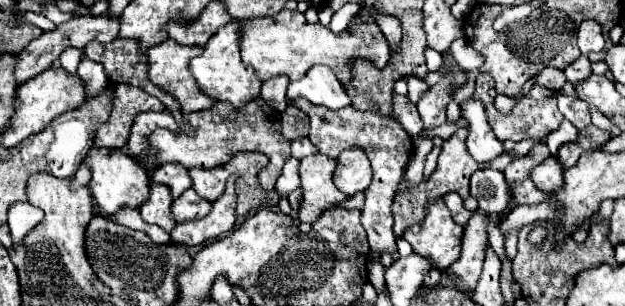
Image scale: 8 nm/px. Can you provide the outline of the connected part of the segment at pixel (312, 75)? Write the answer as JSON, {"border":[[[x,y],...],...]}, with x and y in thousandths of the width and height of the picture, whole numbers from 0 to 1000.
{"border":[[[502,216],[490,235],[483,261],[464,268],[461,320],[474,320],[474,314],[486,314],[499,340],[522,346],[531,359],[541,359],[560,340],[560,314],[554,307],[547,268],[522,216]]]}

